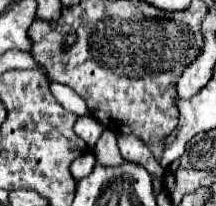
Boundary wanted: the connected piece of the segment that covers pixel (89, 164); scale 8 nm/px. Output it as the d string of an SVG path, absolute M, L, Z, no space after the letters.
M86 152L84 156L76 158L76 160L70 164L70 174L74 176L74 180L80 180L80 178L84 178L84 176L88 176L88 174L92 172L94 164L96 164L96 158L94 158L90 152Z

